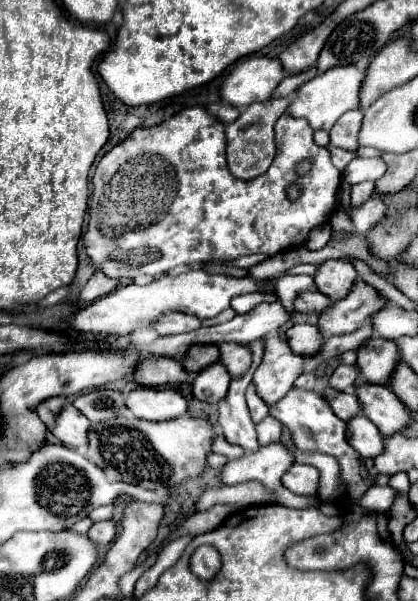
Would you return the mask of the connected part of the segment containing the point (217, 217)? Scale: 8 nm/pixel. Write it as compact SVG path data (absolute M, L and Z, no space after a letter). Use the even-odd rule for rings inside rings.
M185 107L155 127L135 129L123 143L105 153L95 169L89 225L83 237L89 259L111 279L135 279L139 275L159 275L175 267L213 259L231 261L255 253L277 255L281 251L301 247L311 229L329 223L333 217L341 173L333 167L329 151L315 145L313 129L305 119L293 119L289 113L283 113L275 123L275 141L277 155L267 173L251 181L241 181L227 169L223 123L209 115L205 107ZM305 159L311 161L309 173L297 175L297 165ZM293 183L303 187L303 195L297 201L291 201L285 195L287 187ZM101 221L119 231L111 233L111 237L103 235Z

